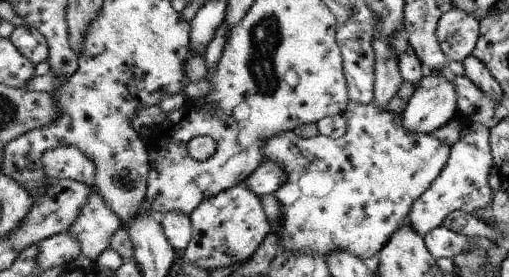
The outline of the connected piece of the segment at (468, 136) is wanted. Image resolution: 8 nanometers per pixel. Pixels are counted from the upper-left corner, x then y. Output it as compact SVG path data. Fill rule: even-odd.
M470 122L461 130L458 141L451 147L449 162L442 169L441 176L422 193L421 198L413 205L408 223L422 236L442 225L449 213L462 210L480 220L490 213L493 190L488 184L488 176L493 165L491 146L489 143L490 129L487 126Z

